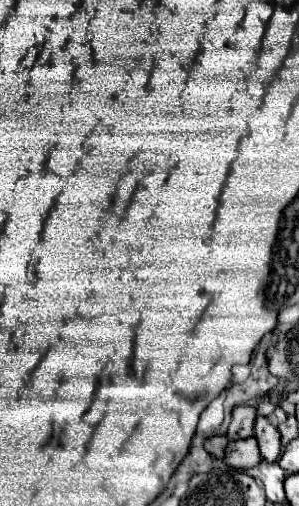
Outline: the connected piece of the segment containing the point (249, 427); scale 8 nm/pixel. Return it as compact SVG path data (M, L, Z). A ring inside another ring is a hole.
M237 406L233 410L231 424L227 430L229 442L253 436L253 424L255 424L255 408L253 406Z

